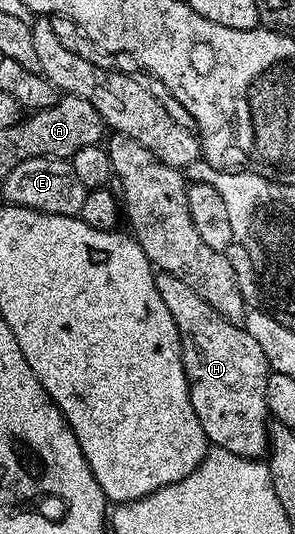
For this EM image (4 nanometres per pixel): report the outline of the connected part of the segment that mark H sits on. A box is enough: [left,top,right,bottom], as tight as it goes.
[155,271,272,460]

